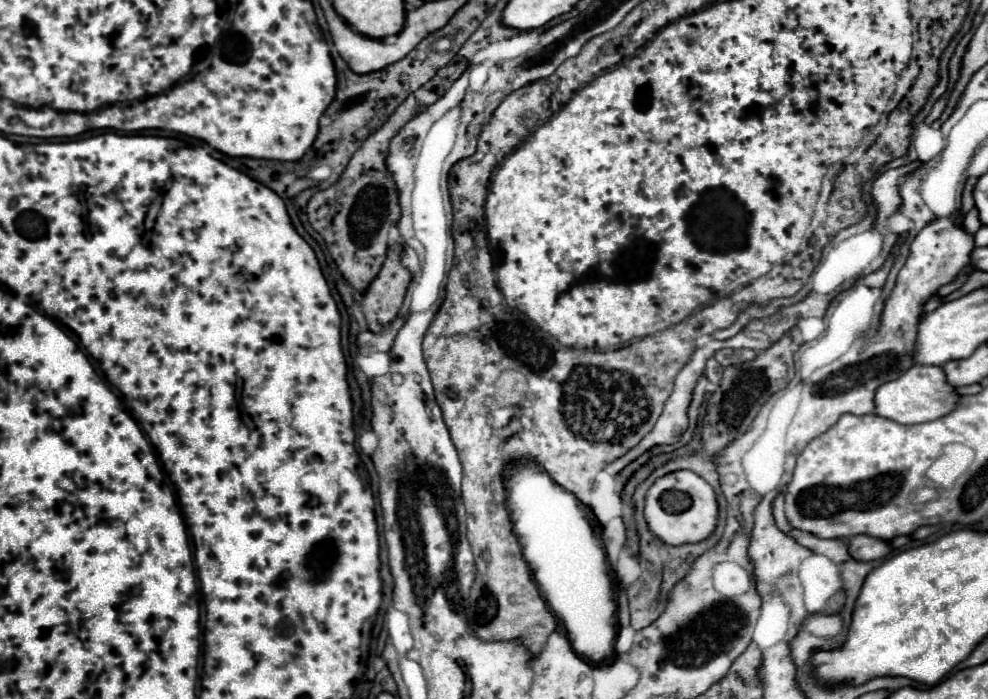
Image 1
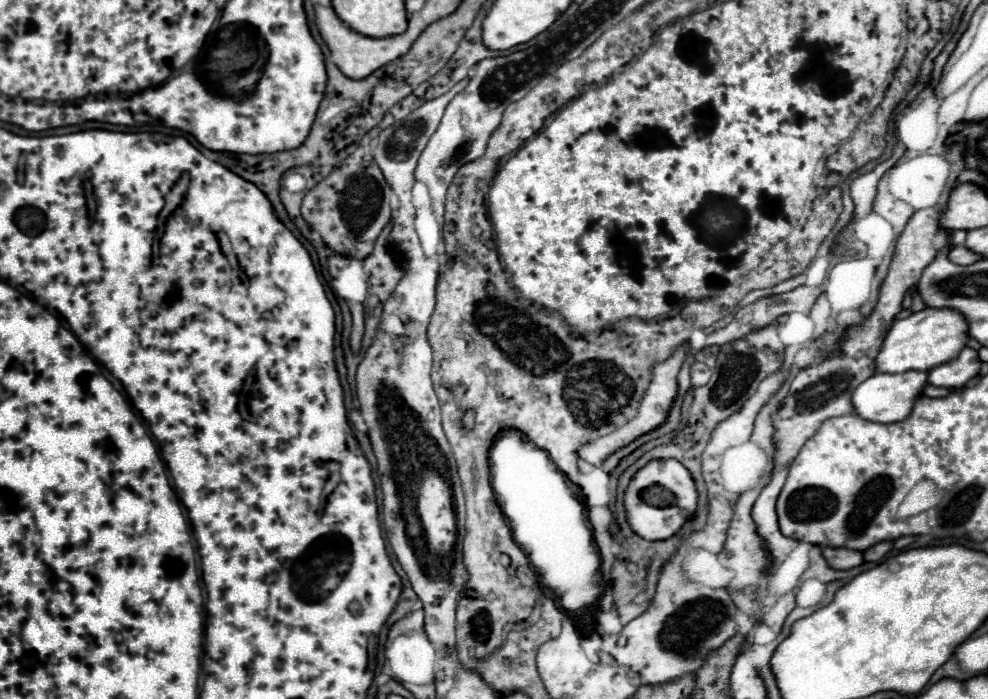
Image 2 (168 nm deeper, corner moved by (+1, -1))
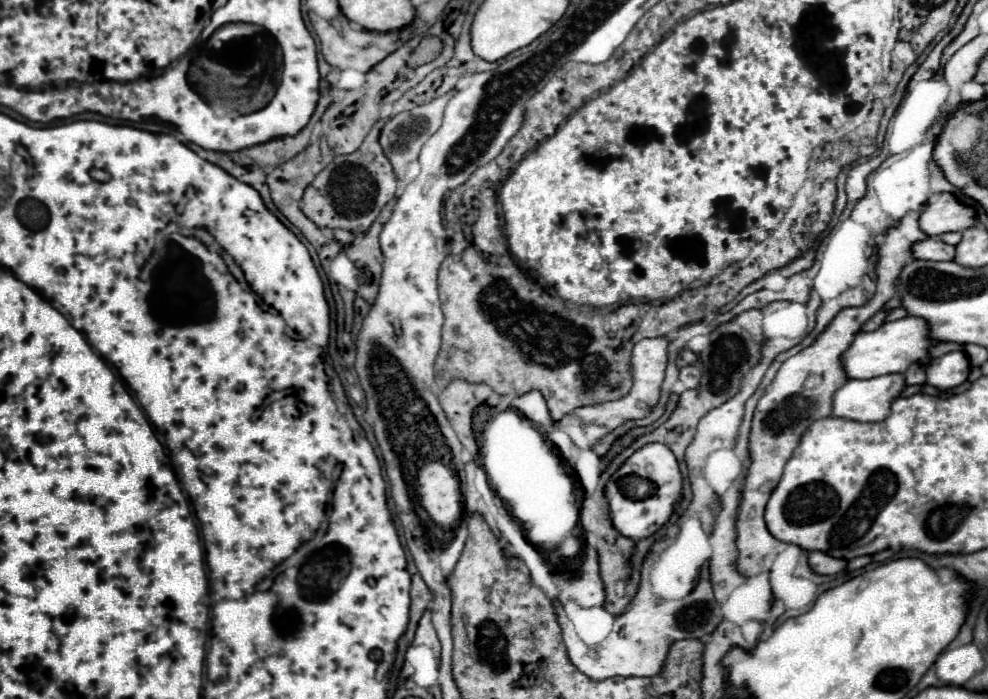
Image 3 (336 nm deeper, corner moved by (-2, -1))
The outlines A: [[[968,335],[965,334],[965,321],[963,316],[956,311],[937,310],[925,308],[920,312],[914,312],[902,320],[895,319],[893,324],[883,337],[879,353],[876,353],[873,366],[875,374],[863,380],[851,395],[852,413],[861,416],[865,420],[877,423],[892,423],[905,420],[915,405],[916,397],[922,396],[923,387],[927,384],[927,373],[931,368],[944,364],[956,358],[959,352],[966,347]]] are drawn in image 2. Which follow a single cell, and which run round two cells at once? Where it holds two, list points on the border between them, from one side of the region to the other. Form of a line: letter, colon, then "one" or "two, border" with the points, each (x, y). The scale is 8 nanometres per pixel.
A: two, border (876, 373), (900, 373), (908, 370), (919, 370), (925, 373)

